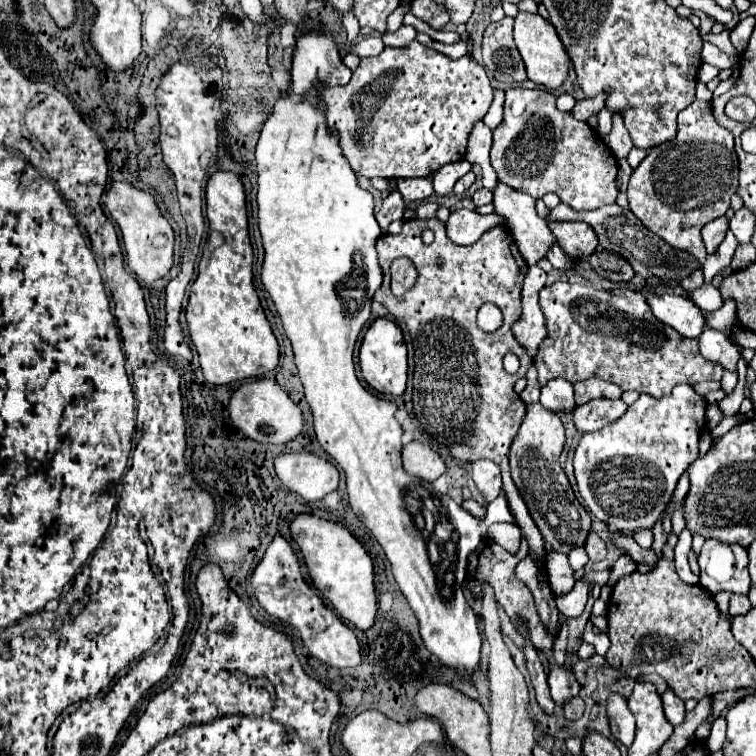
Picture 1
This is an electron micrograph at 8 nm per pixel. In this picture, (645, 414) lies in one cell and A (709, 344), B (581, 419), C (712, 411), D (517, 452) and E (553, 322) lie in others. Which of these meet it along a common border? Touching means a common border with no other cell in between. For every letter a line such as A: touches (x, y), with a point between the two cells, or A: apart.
A: apart
B: touches (608, 424)
C: touches (704, 415)
D: touches (587, 509)
E: touches (668, 394)

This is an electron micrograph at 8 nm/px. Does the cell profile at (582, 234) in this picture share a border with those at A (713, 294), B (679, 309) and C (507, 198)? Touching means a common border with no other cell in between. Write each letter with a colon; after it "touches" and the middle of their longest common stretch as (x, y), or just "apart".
A: apart
B: apart
C: touches (551, 232)

